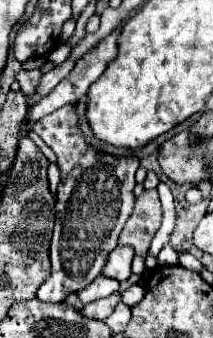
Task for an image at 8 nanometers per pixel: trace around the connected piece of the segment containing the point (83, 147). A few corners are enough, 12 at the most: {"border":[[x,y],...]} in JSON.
{"border":[[74,104],[32,130],[62,174],[52,274],[64,302],[100,276],[134,208],[132,156],[100,154]]}

